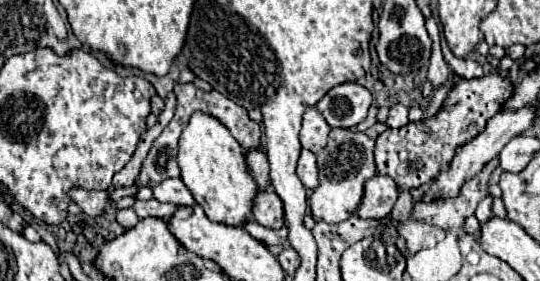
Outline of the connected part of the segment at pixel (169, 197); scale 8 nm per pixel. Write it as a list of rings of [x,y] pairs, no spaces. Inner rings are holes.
[[[168,178],[168,180],[160,182],[152,192],[158,202],[168,202],[174,206],[194,206],[194,198],[192,198],[190,190],[186,190],[186,186],[180,178]]]

